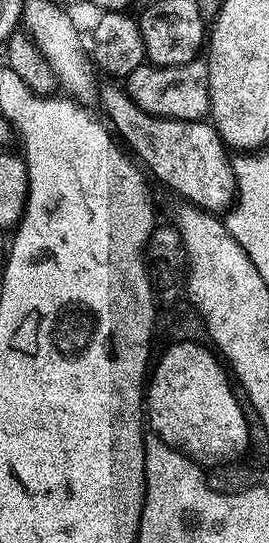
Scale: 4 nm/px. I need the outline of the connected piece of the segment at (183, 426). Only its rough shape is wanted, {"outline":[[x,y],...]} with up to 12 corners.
{"outline":[[201,341],[152,364],[148,426],[199,457],[244,456],[242,400]]}

